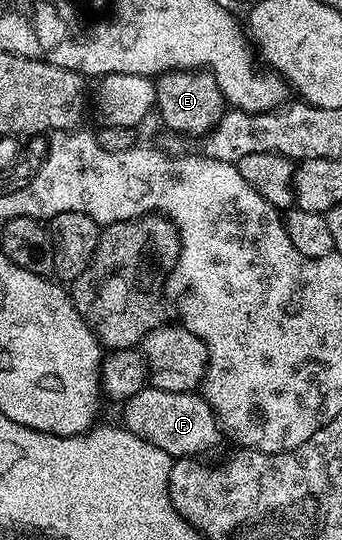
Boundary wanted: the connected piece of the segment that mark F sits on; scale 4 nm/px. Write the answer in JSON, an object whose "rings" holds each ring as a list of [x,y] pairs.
{"rings":[[[146,387],[129,401],[123,402],[122,409],[123,428],[146,439],[146,443],[154,443],[154,447],[162,447],[162,451],[166,451],[173,459],[199,458],[204,455],[200,453],[214,448],[220,441],[222,426],[216,419],[216,412],[210,407],[208,400],[196,391],[179,393]]]}

